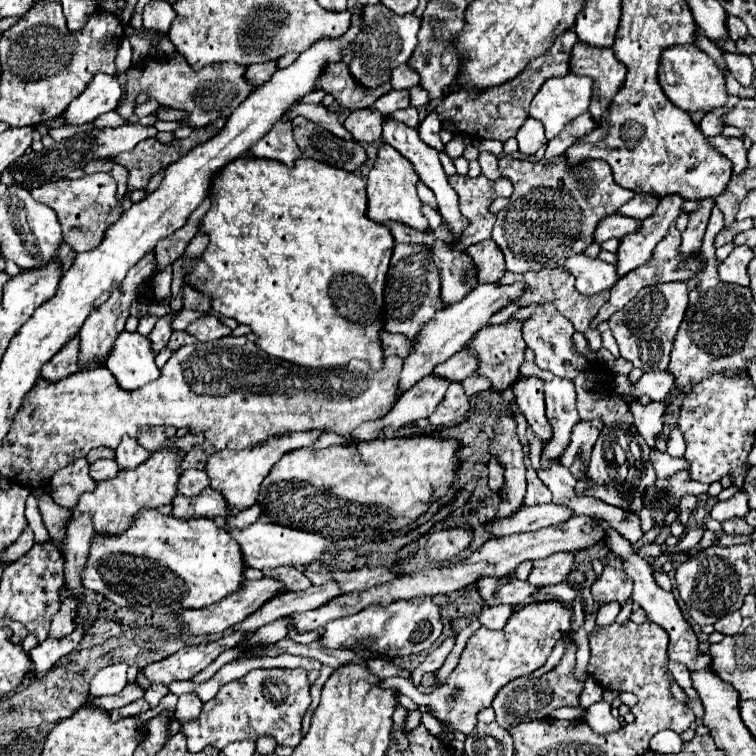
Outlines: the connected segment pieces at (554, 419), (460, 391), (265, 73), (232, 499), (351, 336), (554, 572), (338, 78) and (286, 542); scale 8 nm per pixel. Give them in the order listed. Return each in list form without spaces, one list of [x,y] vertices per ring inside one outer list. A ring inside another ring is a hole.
[[[554,378],[552,382],[546,382],[544,396],[546,396],[546,416],[552,424],[554,436],[548,442],[544,442],[542,464],[546,464],[546,460],[560,462],[562,452],[566,452],[570,444],[570,432],[580,422],[576,408],[576,388],[572,380]]]
[[[452,382],[446,398],[440,402],[438,410],[428,418],[434,426],[450,426],[452,420],[462,420],[470,414],[470,402],[464,394],[464,388],[460,382]]]
[[[266,62],[266,64],[252,64],[250,68],[246,68],[246,82],[250,84],[250,88],[258,88],[260,84],[264,84],[266,80],[270,80],[270,76],[276,70],[276,62]]]
[[[292,432],[286,436],[274,436],[254,448],[244,448],[244,450],[236,450],[236,452],[234,450],[216,452],[210,456],[208,466],[206,466],[206,472],[210,476],[210,488],[214,488],[216,492],[220,492],[224,496],[224,500],[232,512],[246,510],[256,504],[256,496],[258,496],[258,488],[260,488],[262,480],[266,478],[270,468],[282,458],[282,454],[286,454],[290,450],[298,450],[298,448],[308,448],[310,444],[314,444],[314,440],[320,434],[322,432]]]
[[[240,156],[238,160],[230,162],[220,176],[216,176],[214,186],[210,190],[210,196],[216,204],[210,206],[206,216],[200,220],[198,230],[206,232],[210,236],[210,244],[204,250],[202,258],[196,262],[188,284],[194,286],[198,292],[208,294],[212,298],[212,310],[220,316],[230,316],[238,320],[240,324],[248,324],[252,332],[258,336],[258,346],[276,358],[294,362],[298,366],[306,368],[340,368],[346,366],[352,358],[366,360],[372,370],[380,370],[384,366],[384,354],[382,354],[382,324],[384,324],[384,288],[386,288],[386,272],[392,258],[394,238],[390,234],[390,228],[378,222],[370,222],[366,216],[368,208],[368,196],[366,196],[366,182],[356,176],[354,172],[346,172],[310,158],[300,158],[294,168],[288,168],[282,162],[256,158],[256,156]]]
[[[558,552],[548,558],[534,560],[534,568],[528,576],[528,582],[532,586],[550,586],[550,584],[566,582],[572,564],[574,564],[574,554],[570,552]]]
[[[336,62],[336,64],[328,64],[316,88],[330,92],[340,106],[348,110],[360,110],[372,106],[382,94],[390,92],[390,82],[378,88],[362,88],[362,84],[358,84],[354,76],[350,76],[348,66],[344,62]]]
[[[254,522],[252,526],[248,526],[244,530],[230,530],[228,526],[226,526],[226,530],[240,544],[242,554],[244,554],[244,562],[252,568],[258,568],[258,570],[268,570],[268,568],[278,568],[278,566],[314,564],[326,552],[330,552],[330,546],[334,544],[332,538],[324,538],[324,536],[318,536],[318,534],[312,534],[312,532],[302,532],[302,530],[278,526],[278,524]],[[270,560],[278,560],[278,562],[270,562]]]

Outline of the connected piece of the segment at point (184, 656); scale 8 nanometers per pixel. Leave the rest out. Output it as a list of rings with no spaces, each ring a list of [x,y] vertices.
[[[234,632],[216,642],[208,642],[200,646],[186,646],[160,662],[144,666],[142,672],[150,682],[170,684],[174,680],[190,680],[200,670],[204,670],[210,662],[214,662],[220,652],[234,648],[242,640],[242,636],[244,636],[242,632]]]

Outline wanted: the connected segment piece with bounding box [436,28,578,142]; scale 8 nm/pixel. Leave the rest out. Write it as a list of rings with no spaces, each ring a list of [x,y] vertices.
[[[572,28],[562,32],[562,36],[558,36],[554,40],[554,44],[548,52],[544,52],[542,56],[530,60],[528,66],[514,80],[508,80],[500,86],[490,86],[490,88],[484,88],[484,90],[466,90],[464,88],[464,90],[450,92],[436,106],[436,110],[440,114],[440,120],[452,118],[456,122],[458,132],[470,134],[474,138],[506,142],[508,138],[516,136],[520,126],[528,120],[528,106],[530,106],[532,98],[536,96],[536,92],[542,88],[542,84],[548,78],[566,76],[570,72],[568,62],[570,62],[570,52],[572,52],[572,46],[574,46],[576,40],[578,38],[576,38],[576,32]]]

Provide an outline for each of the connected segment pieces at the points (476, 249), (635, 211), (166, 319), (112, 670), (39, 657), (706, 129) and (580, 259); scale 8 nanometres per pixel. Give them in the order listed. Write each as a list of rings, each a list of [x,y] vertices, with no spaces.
[[[484,240],[480,244],[474,244],[466,252],[470,254],[470,258],[476,264],[480,284],[498,282],[506,274],[504,256],[502,256],[500,248],[494,244],[494,240]]]
[[[644,192],[644,194],[636,194],[630,202],[626,202],[626,204],[618,210],[618,214],[644,220],[646,216],[654,214],[654,208],[658,208],[658,200],[660,200],[658,196],[646,196],[646,192]]]
[[[172,308],[166,316],[158,318],[154,330],[148,334],[148,338],[152,340],[152,350],[154,350],[154,354],[158,354],[162,348],[166,348],[166,344],[168,344],[168,340],[170,340],[170,334],[172,334],[172,320],[174,320],[178,314],[180,314],[180,312]]]
[[[124,662],[98,670],[90,680],[90,696],[96,698],[96,696],[118,694],[126,686],[126,670],[128,666]]]
[[[74,630],[70,636],[54,640],[54,638],[46,638],[44,642],[40,642],[36,648],[30,650],[30,658],[32,658],[32,668],[36,672],[48,672],[62,656],[70,654],[82,640],[82,630]]]
[[[731,95],[729,101],[726,103],[726,106],[714,109],[703,117],[699,126],[704,136],[715,137],[722,134],[724,127],[722,116],[732,110],[739,100],[739,97]]]
[[[586,254],[568,258],[564,268],[576,276],[576,288],[584,296],[596,296],[598,292],[612,288],[618,280],[614,264],[606,264],[598,258],[588,258]]]

